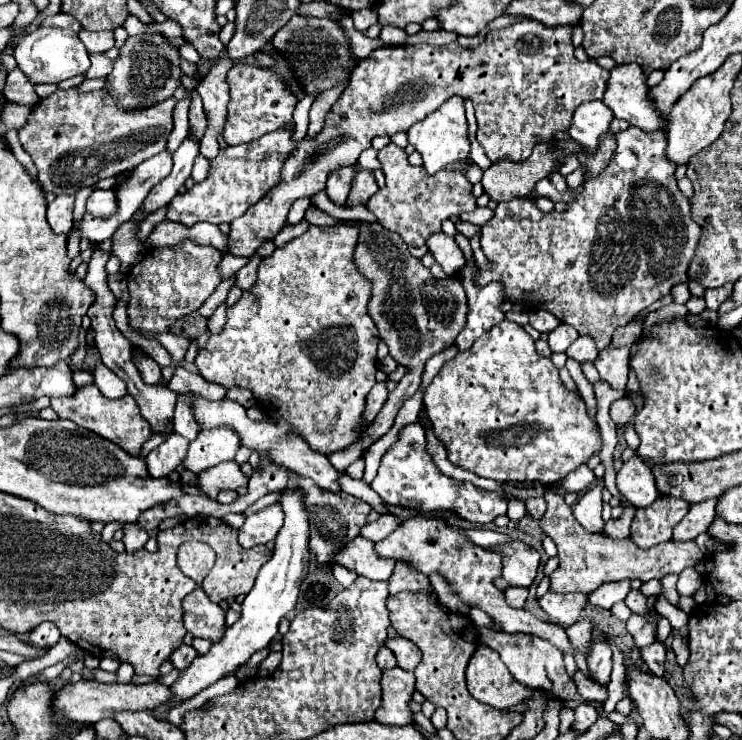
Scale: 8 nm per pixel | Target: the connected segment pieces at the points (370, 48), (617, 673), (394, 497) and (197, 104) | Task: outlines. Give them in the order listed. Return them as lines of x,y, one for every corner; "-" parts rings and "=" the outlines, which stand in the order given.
350,16
340,18
340,24
344,24
348,28
348,34
352,36
352,52
356,52
356,56
360,56
360,60
366,58
368,54
372,54
374,50
382,48
382,40
380,38
368,38
366,32
354,30
=
608,640
607,643
613,653
613,668
611,672
611,680
607,685
608,698
604,702
604,710
607,713
611,713
616,710
618,701
626,696
626,687
624,683
626,668
622,651
613,641
=
414,422
402,428
400,438
396,444
388,448
388,452
382,458
382,464
378,468
378,476
370,484
374,492
380,494
380,498
388,504
398,504
422,512
434,512
434,510
454,510
458,516
470,520
470,522
482,522
488,524
496,516
506,514
508,500
500,496
498,492
488,492
482,488
476,488
470,482
458,482
454,478
444,476
434,466
432,458
426,452
426,436
424,428
=
192,90
192,102
190,102
190,122
196,124
196,134
202,138
204,130
206,130
206,116
204,116
204,108
202,108
202,98
198,96
196,90

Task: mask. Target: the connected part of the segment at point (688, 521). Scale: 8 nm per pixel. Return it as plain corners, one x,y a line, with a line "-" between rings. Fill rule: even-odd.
710,498
710,500
690,504
690,512
678,524
674,532
674,540
694,540
698,534
706,532
714,520
716,502
718,502
716,498

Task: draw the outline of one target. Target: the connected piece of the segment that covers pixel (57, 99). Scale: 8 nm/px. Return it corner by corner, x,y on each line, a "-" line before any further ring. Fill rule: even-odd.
74,88
56,90
48,100
40,100
26,122
26,126
18,132
22,148
32,156
38,168
38,180
42,182
44,192
54,194
76,194
82,186
92,186
102,178
116,176
116,172
126,172
126,168
136,168
140,162
150,156
162,152
166,148
166,140
172,132
172,114
176,108
176,98
164,100
164,104
156,104
146,108
144,112
120,112
114,108
112,100
102,94
102,90
78,94

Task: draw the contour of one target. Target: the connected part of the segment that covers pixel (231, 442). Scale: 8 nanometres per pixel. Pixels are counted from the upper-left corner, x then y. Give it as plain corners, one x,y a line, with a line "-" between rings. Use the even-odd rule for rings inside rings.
212,428
202,430
194,442
190,442
188,454
184,458
184,466
190,468
190,472
204,472
220,462
234,460
236,452
240,448
240,436
228,428

